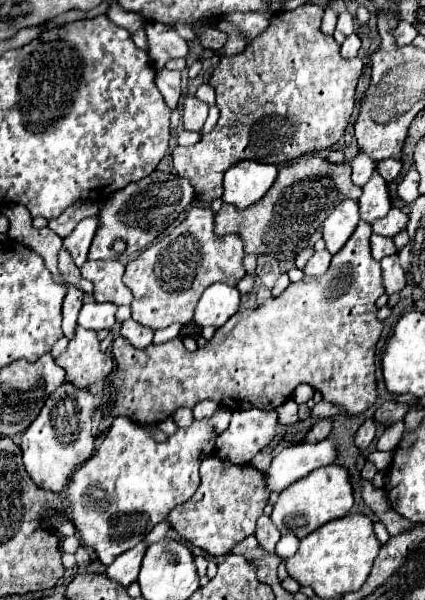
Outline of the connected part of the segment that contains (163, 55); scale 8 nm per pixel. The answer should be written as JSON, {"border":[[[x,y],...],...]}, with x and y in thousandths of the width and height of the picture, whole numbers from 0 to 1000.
{"border":[[[348,38],[344,58],[348,58],[348,92],[358,108],[367,108],[367,115],[381,115],[386,105],[400,98],[438,95],[447,85],[442,72],[405,45],[391,45],[381,38]]]}

